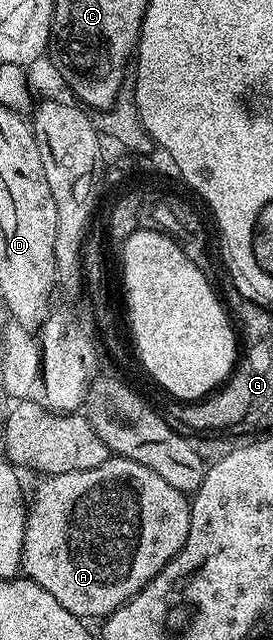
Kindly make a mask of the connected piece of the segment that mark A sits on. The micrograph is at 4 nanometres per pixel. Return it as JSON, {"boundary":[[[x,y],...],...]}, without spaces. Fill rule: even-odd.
{"boundary":[[[112,455],[91,470],[47,476],[42,482],[28,505],[21,572],[77,617],[109,617],[135,597],[188,539],[187,494],[126,457]]]}

